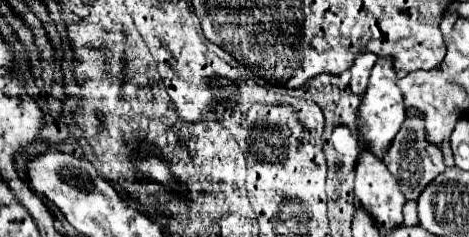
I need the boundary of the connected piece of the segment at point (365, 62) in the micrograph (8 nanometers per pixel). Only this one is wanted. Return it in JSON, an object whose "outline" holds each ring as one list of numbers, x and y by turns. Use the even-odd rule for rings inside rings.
{"outline":[[362,52,358,58,356,58,356,62,354,62,354,66,350,68,350,72,352,72,352,80,350,80,350,84,352,84,352,92,354,94,364,94,364,88,366,88,366,84,368,84,368,78,370,78,370,72,372,72,372,68,374,68,374,64,376,64,376,54,372,54,372,52]]}

